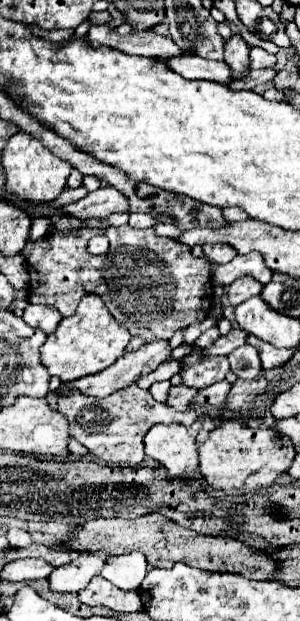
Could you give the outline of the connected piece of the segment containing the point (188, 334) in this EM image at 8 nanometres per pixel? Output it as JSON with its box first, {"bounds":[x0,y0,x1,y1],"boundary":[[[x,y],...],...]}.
{"bounds":[183,317,217,345],"boundary":[[[207,317],[205,321],[201,321],[201,323],[193,323],[183,331],[183,345],[193,345],[193,341],[205,331],[205,329],[209,329],[209,327],[213,327],[213,325],[217,325],[217,321],[215,319],[211,319],[211,317]]]}

